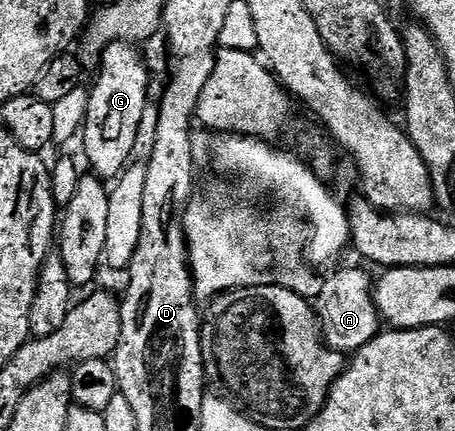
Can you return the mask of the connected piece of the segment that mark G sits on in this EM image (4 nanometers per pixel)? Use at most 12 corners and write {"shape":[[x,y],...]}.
{"shape":[[134,44],[103,52],[81,142],[100,178],[132,164],[147,113]]}

